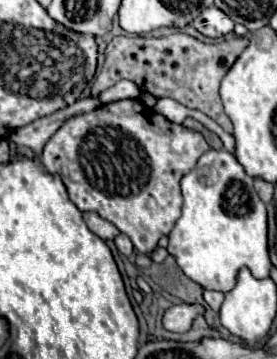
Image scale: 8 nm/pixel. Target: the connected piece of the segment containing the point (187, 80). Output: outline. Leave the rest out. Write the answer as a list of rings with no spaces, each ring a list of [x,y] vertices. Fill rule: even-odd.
[[[172,33],[166,37],[150,37],[150,35],[130,35],[130,37],[114,37],[104,55],[104,67],[92,81],[92,97],[98,97],[104,89],[110,89],[122,79],[134,81],[140,91],[150,93],[152,97],[172,97],[188,109],[198,109],[212,117],[226,133],[232,133],[232,123],[224,113],[218,87],[226,71],[232,67],[234,59],[246,49],[246,37],[222,39],[216,43],[202,43],[184,33]]]

